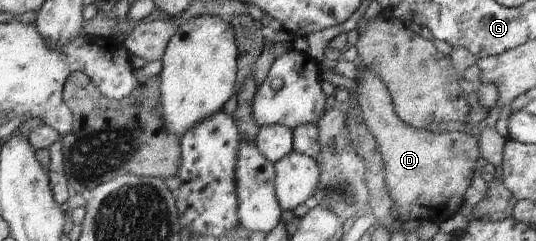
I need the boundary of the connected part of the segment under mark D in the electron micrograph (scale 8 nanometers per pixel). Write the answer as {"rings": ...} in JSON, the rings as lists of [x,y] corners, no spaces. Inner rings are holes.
{"rings":[[[368,68],[359,74],[356,91],[364,122],[381,152],[385,181],[393,204],[396,202],[399,216],[408,214],[423,222],[440,223],[459,212],[464,194],[481,164],[479,140],[472,134],[460,131],[436,133],[415,129],[402,122],[395,113],[386,85]],[[452,147],[460,147],[458,154],[452,152]]]}

